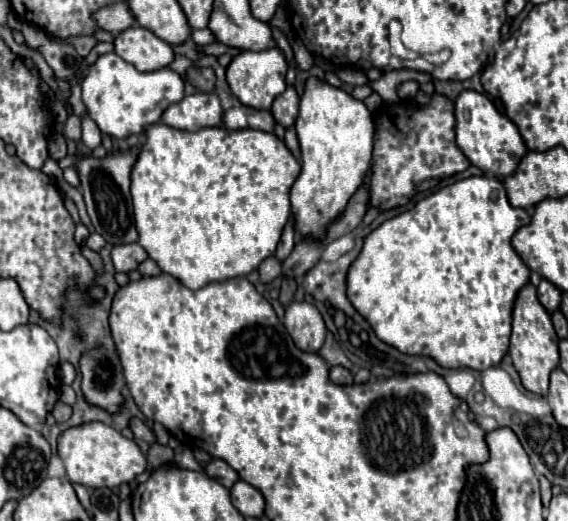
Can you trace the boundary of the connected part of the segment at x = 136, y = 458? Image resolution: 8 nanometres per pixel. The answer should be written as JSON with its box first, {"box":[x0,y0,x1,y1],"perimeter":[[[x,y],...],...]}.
{"box":[59,422,147,488],"perimeter":[[[89,422],[63,432],[59,436],[59,456],[65,462],[71,482],[89,488],[113,488],[129,484],[147,470],[147,458],[143,456],[137,442],[125,438],[121,432],[101,422]]]}

